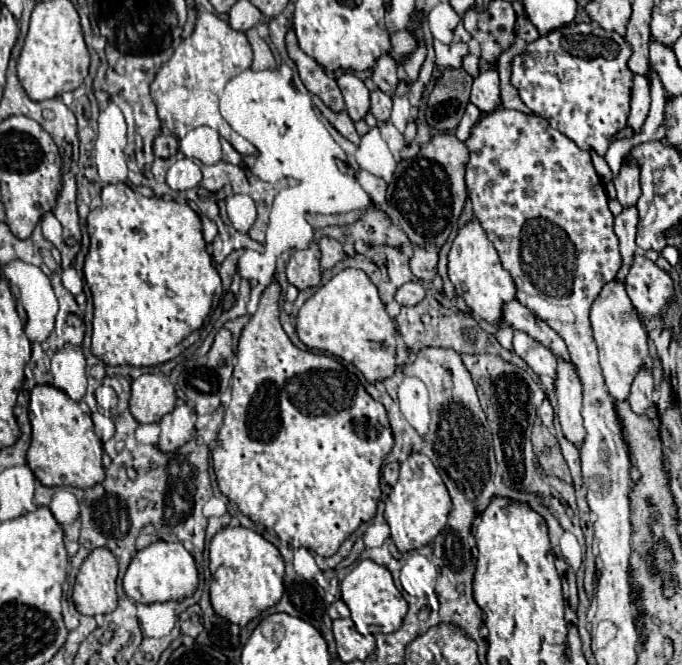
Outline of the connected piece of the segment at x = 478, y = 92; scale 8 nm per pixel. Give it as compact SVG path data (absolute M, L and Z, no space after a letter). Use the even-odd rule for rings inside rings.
M495 68L483 70L471 88L471 102L483 112L489 114L501 104L501 90L499 90L499 74Z

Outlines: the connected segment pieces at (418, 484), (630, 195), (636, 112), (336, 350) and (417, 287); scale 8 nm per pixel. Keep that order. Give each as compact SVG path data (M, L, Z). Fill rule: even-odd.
M411 454L405 462L401 462L399 480L385 502L385 520L391 526L391 540L395 542L397 550L409 552L429 544L429 540L435 538L447 524L449 512L451 498L437 468L425 454Z
M621 166L619 176L613 180L615 188L617 188L617 200L623 208L631 208L637 204L641 188L639 188L639 176L637 176L637 168L633 166Z
M635 76L633 78L633 96L631 96L631 112L627 124L639 132L639 128L645 122L645 116L649 112L649 82L645 76Z
M341 270L327 284L323 284L299 310L297 336L305 346L329 352L335 358L353 364L369 384L395 374L395 320L387 316L375 284L363 270Z
M407 282L403 284L397 294L395 294L395 300L401 304L401 306L415 306L419 304L421 300L425 298L425 288L421 282Z

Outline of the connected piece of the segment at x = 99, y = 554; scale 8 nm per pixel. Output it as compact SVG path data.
M95 548L77 572L73 604L81 614L97 616L117 608L117 558L107 548Z

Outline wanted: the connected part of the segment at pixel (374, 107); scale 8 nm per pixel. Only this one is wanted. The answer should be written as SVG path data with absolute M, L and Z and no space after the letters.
M381 90L371 92L371 112L377 118L377 122L387 122L389 120L391 106L393 106L393 100L391 100L389 94L385 94Z

